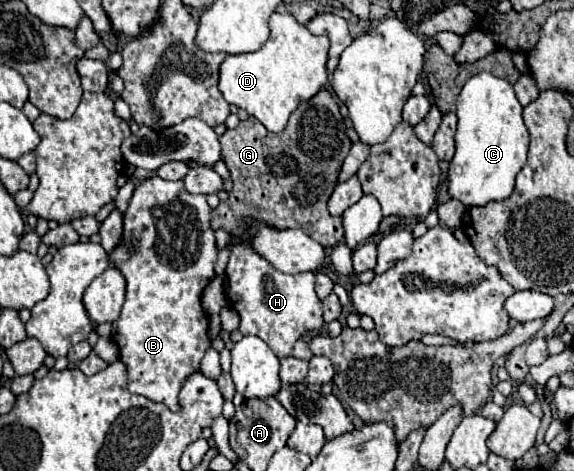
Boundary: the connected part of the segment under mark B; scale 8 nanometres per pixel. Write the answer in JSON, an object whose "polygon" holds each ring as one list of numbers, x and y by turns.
{"polygon":[[158,175,150,177,150,179,144,179,136,185,136,191,130,199,130,205,128,205,128,211,124,213,124,237,122,237,122,243,110,253,110,263,114,267,118,267,122,271,122,275,126,277,126,303,122,307,122,313,118,317,118,321,112,323,112,341,118,345,120,349,120,361,124,361,126,369,128,369,128,391,130,393,136,393,136,395,144,395,148,397,150,401,156,401,156,403,164,403,170,411,176,411,178,409,178,391,182,387,182,383,186,381,186,375,198,371,200,367,200,359,204,357,206,349,210,347,210,341,208,341,208,315,202,311,202,305,200,305,200,295,204,291,204,287,214,279,214,263,216,263,216,241,214,241,214,231,210,229,210,205,206,203,206,197,204,195,192,195,184,189,184,183,182,181,166,181,166,179,160,179]]}

